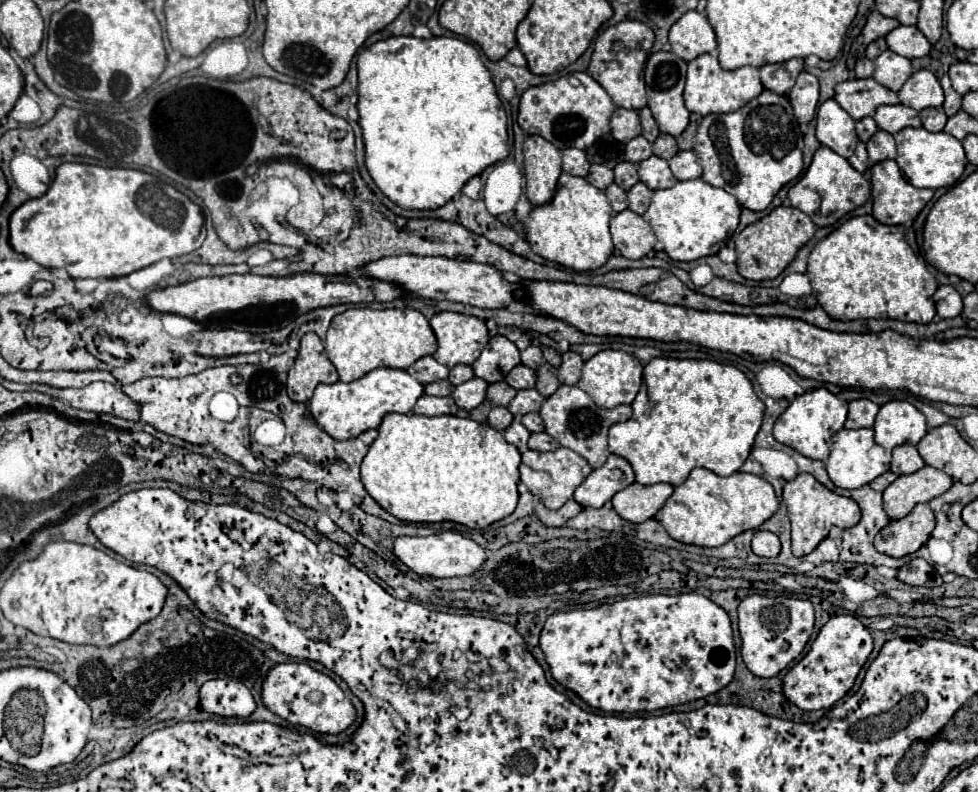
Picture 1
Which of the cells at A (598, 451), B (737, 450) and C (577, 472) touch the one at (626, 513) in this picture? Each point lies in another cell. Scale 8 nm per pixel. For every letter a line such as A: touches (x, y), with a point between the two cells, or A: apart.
A: apart
B: touches (654, 483)
C: apart

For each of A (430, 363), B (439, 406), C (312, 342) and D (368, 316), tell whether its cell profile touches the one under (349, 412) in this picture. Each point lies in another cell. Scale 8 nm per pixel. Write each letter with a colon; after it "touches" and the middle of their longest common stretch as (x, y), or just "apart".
A: touches (414, 377)
B: touches (416, 401)
C: touches (317, 385)
D: touches (370, 371)

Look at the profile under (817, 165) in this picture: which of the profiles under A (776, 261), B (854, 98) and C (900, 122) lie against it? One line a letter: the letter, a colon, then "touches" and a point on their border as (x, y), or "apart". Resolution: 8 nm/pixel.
A: touches (804, 213)
B: apart
C: apart

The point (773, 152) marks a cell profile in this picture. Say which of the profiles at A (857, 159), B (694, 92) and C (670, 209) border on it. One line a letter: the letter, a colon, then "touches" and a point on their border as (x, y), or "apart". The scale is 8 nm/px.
A: apart
B: touches (735, 109)
C: touches (723, 189)

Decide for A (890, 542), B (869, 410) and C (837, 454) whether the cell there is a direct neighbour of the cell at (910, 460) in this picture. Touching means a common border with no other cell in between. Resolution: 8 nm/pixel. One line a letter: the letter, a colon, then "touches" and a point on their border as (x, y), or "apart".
A: apart
B: apart
C: touches (890, 460)

